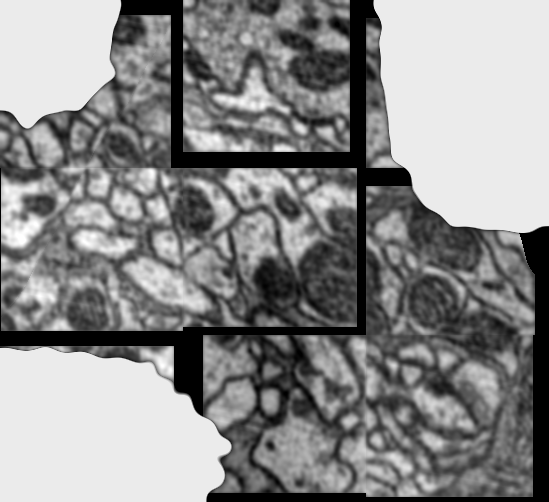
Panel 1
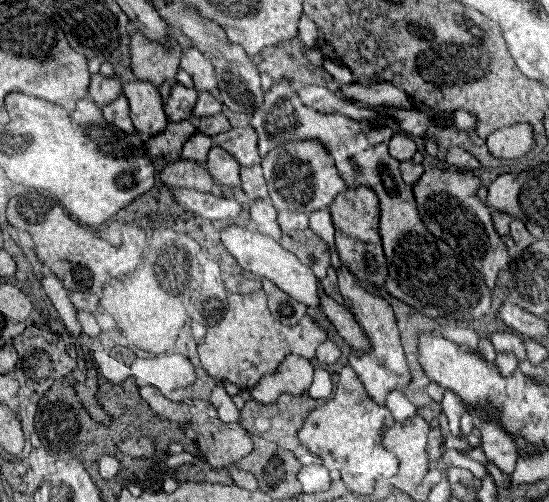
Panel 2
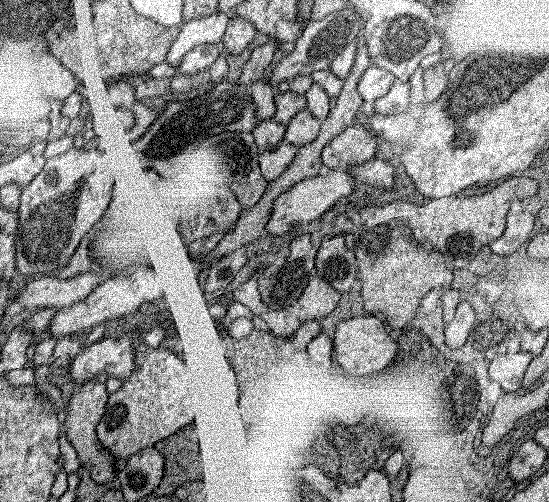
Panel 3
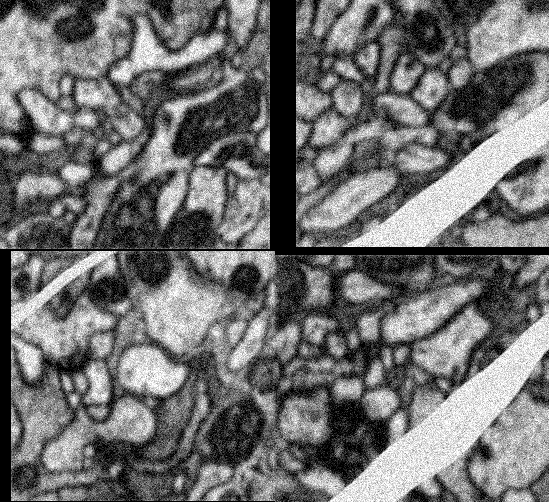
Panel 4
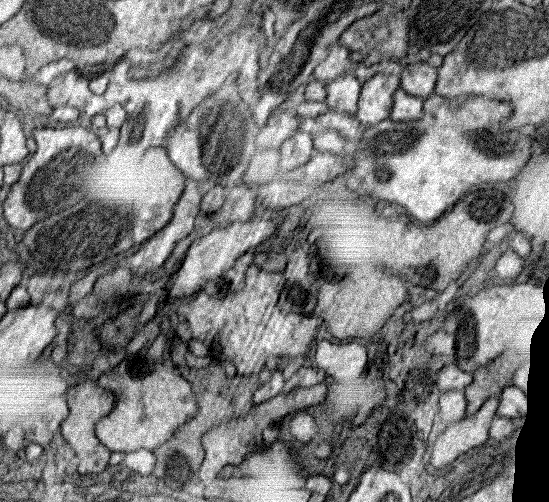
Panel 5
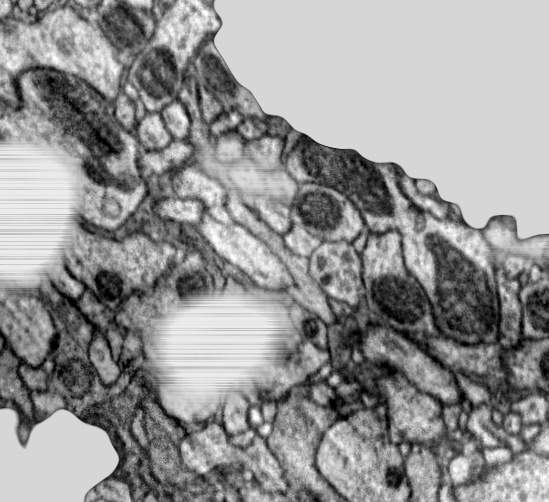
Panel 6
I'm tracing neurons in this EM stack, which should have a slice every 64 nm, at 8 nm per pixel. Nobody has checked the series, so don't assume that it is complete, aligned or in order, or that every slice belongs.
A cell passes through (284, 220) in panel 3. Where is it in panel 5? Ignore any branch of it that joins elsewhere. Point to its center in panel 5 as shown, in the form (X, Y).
(209, 257)

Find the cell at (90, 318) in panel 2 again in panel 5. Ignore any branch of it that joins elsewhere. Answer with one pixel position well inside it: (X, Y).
(425, 313)

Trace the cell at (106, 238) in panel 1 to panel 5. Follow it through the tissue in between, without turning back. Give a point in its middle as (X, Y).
(277, 195)

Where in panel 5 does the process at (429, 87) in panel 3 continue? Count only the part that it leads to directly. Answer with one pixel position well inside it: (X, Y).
(419, 80)

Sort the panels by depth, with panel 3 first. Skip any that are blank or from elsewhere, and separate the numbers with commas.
3, 6, 4, 1, 2, 5

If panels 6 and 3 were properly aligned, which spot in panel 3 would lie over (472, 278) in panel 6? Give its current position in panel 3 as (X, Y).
(48, 215)

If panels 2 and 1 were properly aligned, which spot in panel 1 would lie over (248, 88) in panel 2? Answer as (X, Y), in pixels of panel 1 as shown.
(129, 143)

